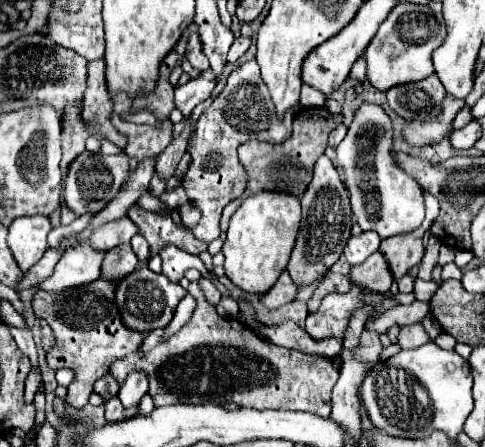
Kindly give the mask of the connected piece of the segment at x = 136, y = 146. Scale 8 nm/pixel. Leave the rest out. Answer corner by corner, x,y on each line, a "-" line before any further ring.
111,112
111,124
129,138
127,144
127,156
137,158
137,162
143,162
145,158
155,158
163,152
163,146
173,136
173,124
171,120
159,120
161,128
147,126
147,124
133,124
123,120
119,114

